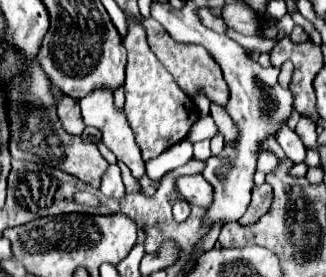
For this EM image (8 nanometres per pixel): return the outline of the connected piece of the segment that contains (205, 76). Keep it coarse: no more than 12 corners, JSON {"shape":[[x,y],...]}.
{"shape":[[139,16],[149,48],[187,96],[227,104],[229,88],[203,46],[181,44]]}

